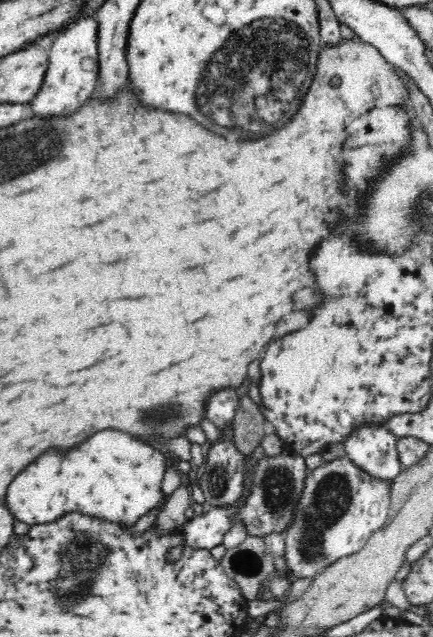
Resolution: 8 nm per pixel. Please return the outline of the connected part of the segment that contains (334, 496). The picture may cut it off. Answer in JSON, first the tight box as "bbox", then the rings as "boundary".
{"bbox":[284,456,390,578],"boundary":[[[346,456],[334,460],[324,460],[314,470],[308,471],[304,488],[294,504],[294,514],[290,524],[284,528],[284,561],[286,572],[291,578],[313,578],[328,568],[333,562],[345,556],[353,555],[364,548],[366,541],[374,531],[386,522],[390,506],[390,481],[380,481],[356,467]]]}

